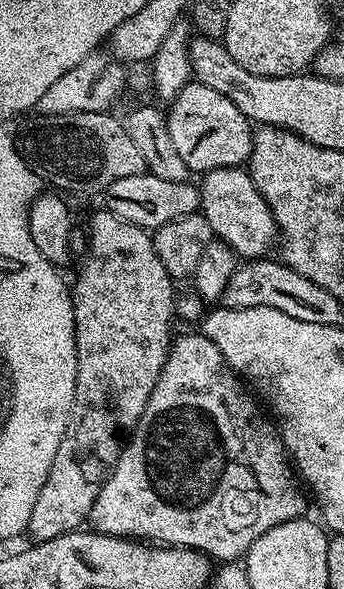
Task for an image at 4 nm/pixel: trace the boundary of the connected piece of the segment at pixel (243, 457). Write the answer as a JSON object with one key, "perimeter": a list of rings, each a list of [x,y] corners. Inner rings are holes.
{"perimeter":[[[202,334],[183,336],[180,340],[178,337],[171,345],[171,353],[167,355],[165,366],[153,386],[153,394],[149,394],[149,402],[145,402],[145,410],[141,414],[141,418],[135,423],[134,428],[130,429],[129,435],[122,445],[119,461],[101,486],[101,490],[97,494],[97,502],[93,502],[93,510],[89,517],[90,527],[94,531],[102,532],[104,536],[142,538],[147,542],[162,542],[167,546],[194,548],[196,552],[206,554],[212,561],[235,562],[246,557],[253,542],[257,538],[261,538],[261,534],[265,534],[265,530],[273,530],[273,526],[277,526],[281,522],[300,519],[304,515],[304,489],[301,487],[300,481],[293,475],[293,465],[287,453],[283,451],[283,442],[279,438],[276,425],[270,419],[267,421],[259,413],[254,399],[256,400],[256,397],[248,391],[244,381],[237,373],[228,366],[221,350],[212,340]]]}

